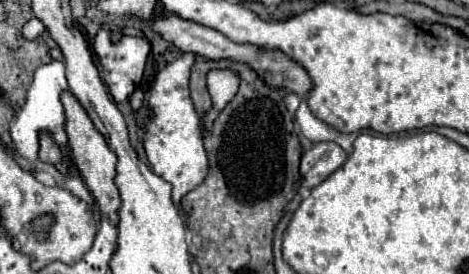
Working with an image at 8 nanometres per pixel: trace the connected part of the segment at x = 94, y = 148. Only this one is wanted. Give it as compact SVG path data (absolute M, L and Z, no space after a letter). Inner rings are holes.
M69 89L61 93L61 103L63 103L63 109L65 109L65 133L67 133L67 139L69 139L69 151L71 151L73 163L79 169L79 173L81 173L87 189L95 197L95 203L99 205L101 213L109 215L111 223L115 223L117 221L117 209L121 205L119 189L115 185L115 163L117 163L117 157L107 147L105 137L95 129L95 125L89 119L87 111L83 109L83 105L79 103L79 99Z

